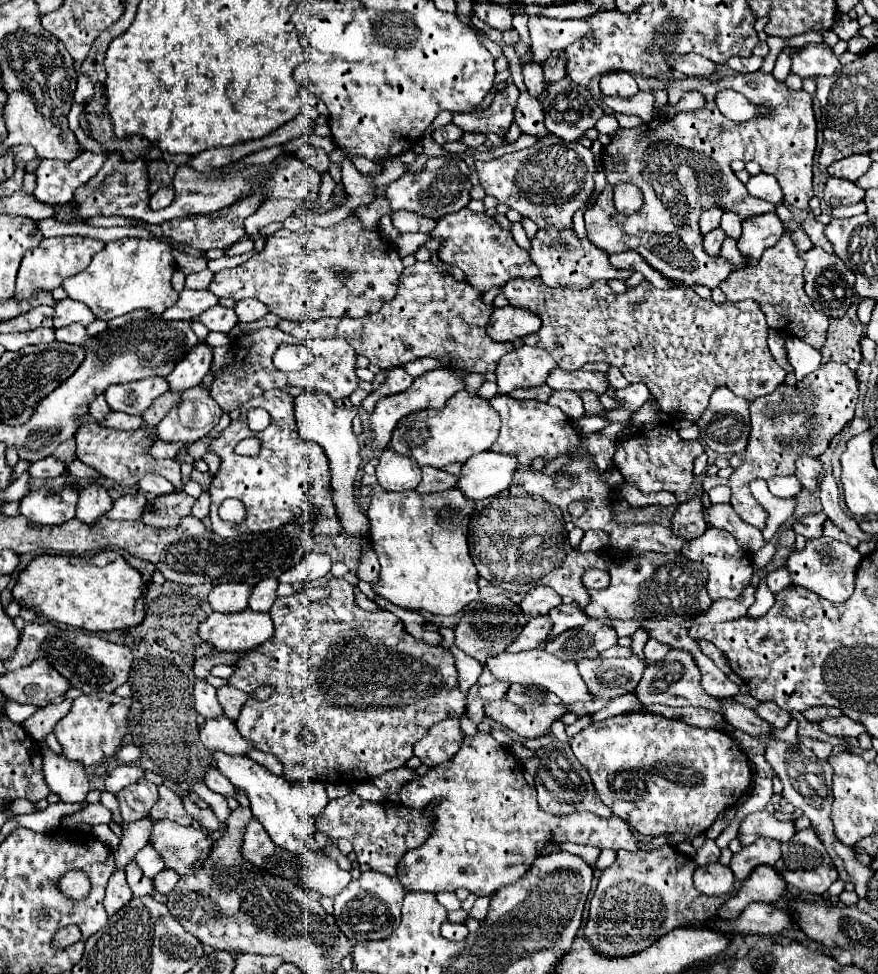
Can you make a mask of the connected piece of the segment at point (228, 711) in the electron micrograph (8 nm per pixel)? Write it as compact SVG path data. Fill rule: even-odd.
M222 686L222 688L218 688L216 694L218 694L218 702L224 708L224 714L230 720L236 720L238 714L240 714L242 704L248 700L248 694L238 690L238 688L234 688L234 686Z

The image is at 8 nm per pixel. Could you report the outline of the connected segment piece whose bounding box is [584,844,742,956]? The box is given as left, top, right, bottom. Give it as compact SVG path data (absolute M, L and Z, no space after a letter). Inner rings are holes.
M668 844L654 852L618 850L614 864L600 874L598 886L590 900L590 916L584 926L584 934L590 938L590 944L606 956L636 954L646 950L646 946L652 946L658 938L662 938L662 934L682 924L710 920L742 886L742 882L736 880L730 894L696 894L692 884L694 870L694 860Z

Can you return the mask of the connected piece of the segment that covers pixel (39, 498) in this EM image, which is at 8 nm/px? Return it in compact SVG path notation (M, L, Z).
M36 490L20 500L20 516L34 524L62 524L76 516L78 494L64 490L62 496L48 490Z

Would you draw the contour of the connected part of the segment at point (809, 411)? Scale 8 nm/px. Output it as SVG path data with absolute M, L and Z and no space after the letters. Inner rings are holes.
M836 362L822 364L816 372L808 374L802 382L788 386L782 384L768 396L762 396L750 404L750 418L752 418L752 432L748 438L748 446L742 452L742 466L732 472L728 479L721 479L718 475L705 476L702 488L709 491L717 485L724 484L731 488L730 503L738 516L756 526L766 526L766 512L760 504L752 498L750 482L752 480L768 480L772 476L788 476L796 472L794 462L800 456L820 456L826 452L828 442L854 418L854 406L858 402L858 380L856 374ZM792 438L794 440L782 440Z

